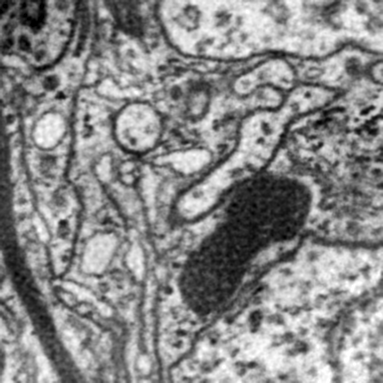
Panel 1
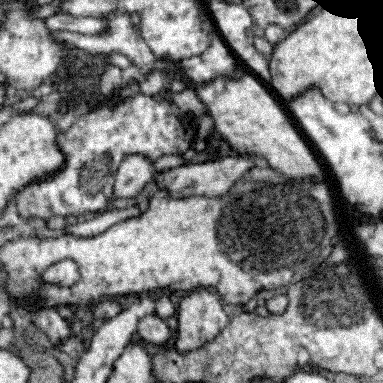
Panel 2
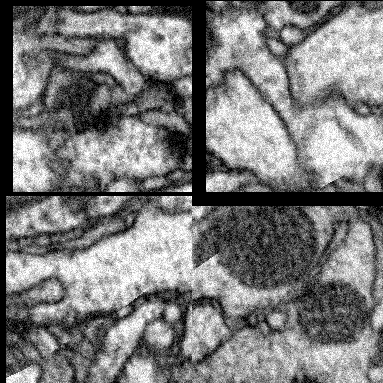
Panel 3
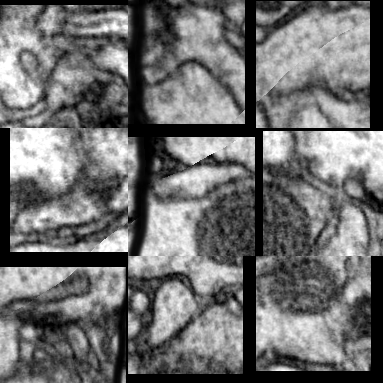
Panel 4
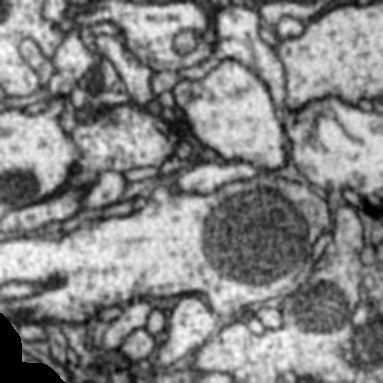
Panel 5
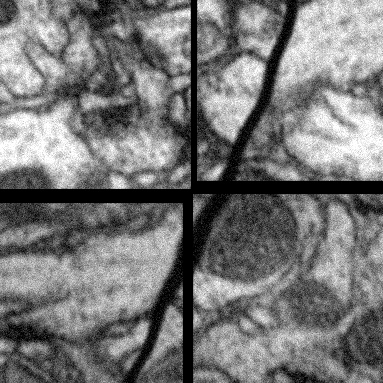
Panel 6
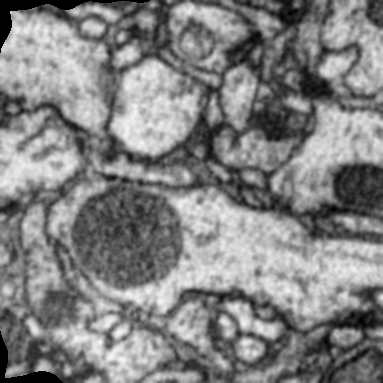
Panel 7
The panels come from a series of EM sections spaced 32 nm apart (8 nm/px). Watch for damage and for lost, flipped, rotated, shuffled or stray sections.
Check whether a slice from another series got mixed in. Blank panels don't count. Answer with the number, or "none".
1

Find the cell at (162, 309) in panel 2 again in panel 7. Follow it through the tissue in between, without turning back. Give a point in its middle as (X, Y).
(225, 327)

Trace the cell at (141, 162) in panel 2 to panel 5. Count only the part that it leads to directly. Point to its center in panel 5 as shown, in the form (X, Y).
(109, 189)

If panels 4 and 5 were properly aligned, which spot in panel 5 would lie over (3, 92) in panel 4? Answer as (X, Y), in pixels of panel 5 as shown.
(3, 80)

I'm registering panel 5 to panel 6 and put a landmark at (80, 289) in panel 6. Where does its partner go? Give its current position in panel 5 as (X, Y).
(77, 273)

